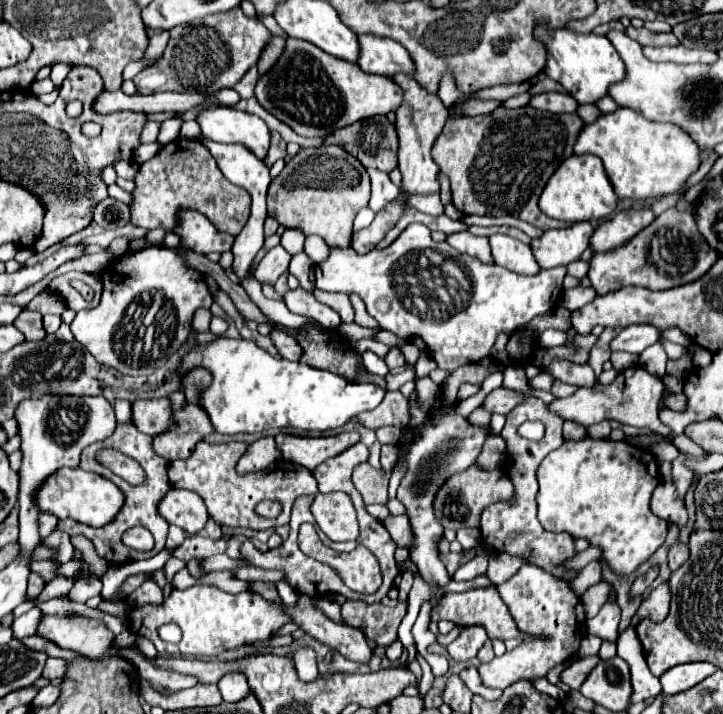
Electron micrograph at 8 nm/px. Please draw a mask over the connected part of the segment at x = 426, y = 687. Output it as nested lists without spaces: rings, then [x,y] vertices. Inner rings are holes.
[[[417,652],[416,654],[416,659],[419,662],[423,672],[422,679],[419,685],[419,690],[421,694],[424,696],[427,694],[427,692],[430,690],[433,684],[434,675],[432,673],[430,665],[419,652]]]

